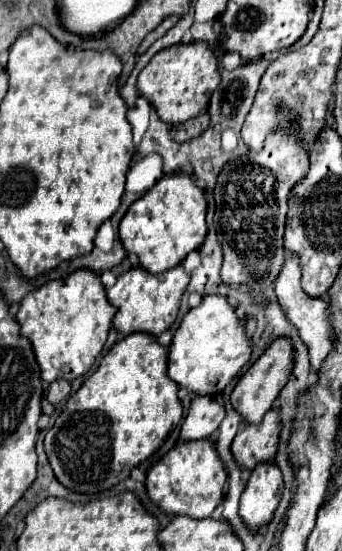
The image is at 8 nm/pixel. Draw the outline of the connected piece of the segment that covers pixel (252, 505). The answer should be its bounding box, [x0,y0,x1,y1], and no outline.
[239,461,283,529]

